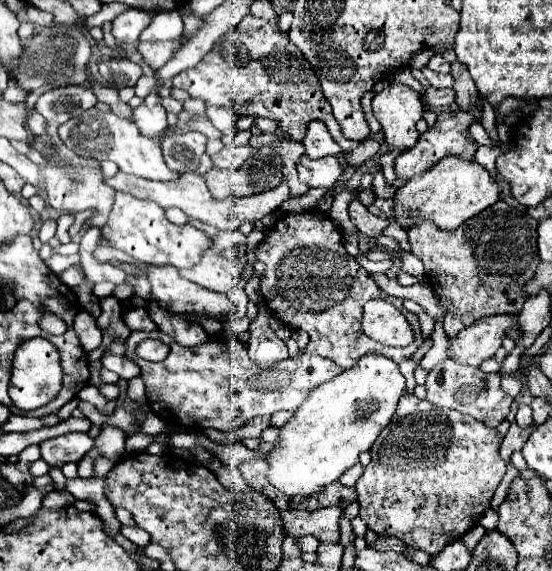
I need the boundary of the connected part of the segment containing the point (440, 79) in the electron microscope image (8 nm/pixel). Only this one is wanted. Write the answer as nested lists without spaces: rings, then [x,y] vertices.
[[[427,66],[423,68],[423,76],[429,80],[431,86],[435,88],[451,88],[453,86],[453,76],[451,74],[437,74],[433,70],[429,70]]]

